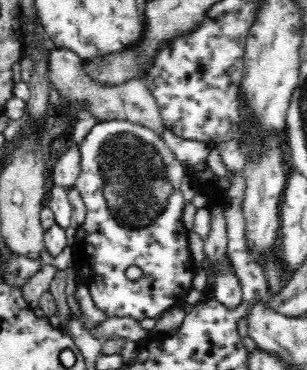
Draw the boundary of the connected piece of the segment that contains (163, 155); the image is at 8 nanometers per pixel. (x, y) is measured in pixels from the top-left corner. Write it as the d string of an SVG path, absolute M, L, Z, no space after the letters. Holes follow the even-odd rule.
M124 119L96 123L95 126L89 130L87 136L83 138L83 142L81 142L80 146L80 154L81 172L79 172L75 187L87 208L87 215L85 222L83 222L76 231L75 243L71 245L74 264L72 270L78 272L78 276L80 276L81 280L84 280L84 284L87 285L94 303L101 310L106 310L109 317L132 316L137 320L143 320L144 318L156 318L172 307L181 306L184 302L184 298L192 290L191 282L193 282L196 268L191 259L191 250L189 250L189 240L187 239L189 238L190 231L185 228L185 224L183 224L183 220L181 220L181 218L183 218L183 208L185 208L186 203L181 193L181 180L183 180L183 176L186 175L185 166L175 157L175 154L167 147L161 135L155 132L153 128L143 127L143 125ZM129 266L139 266L139 268L141 268L142 275L139 279L131 281L125 276L125 270L127 270Z

